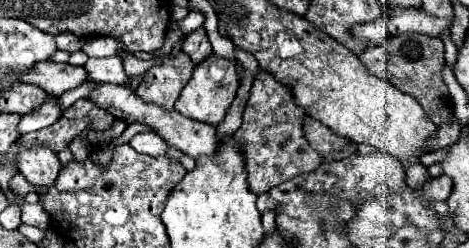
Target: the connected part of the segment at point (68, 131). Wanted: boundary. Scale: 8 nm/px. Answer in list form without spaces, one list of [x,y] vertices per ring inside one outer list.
[[[83,98],[83,100],[77,100],[73,106],[69,106],[63,112],[63,118],[59,118],[59,122],[43,130],[37,130],[35,134],[25,134],[21,136],[19,142],[23,146],[49,146],[51,150],[61,152],[87,126],[95,130],[103,130],[103,128],[109,128],[113,120],[115,118],[111,118],[111,114],[107,114],[105,110],[99,110],[99,106]]]

